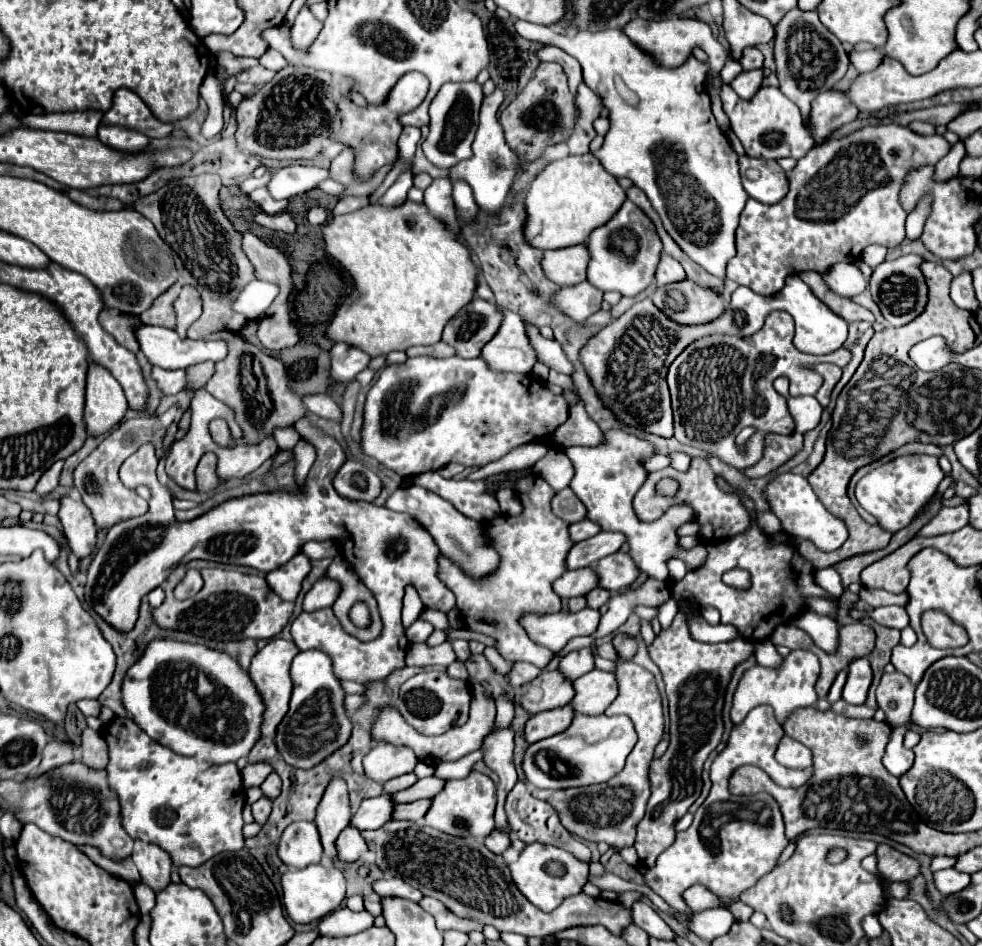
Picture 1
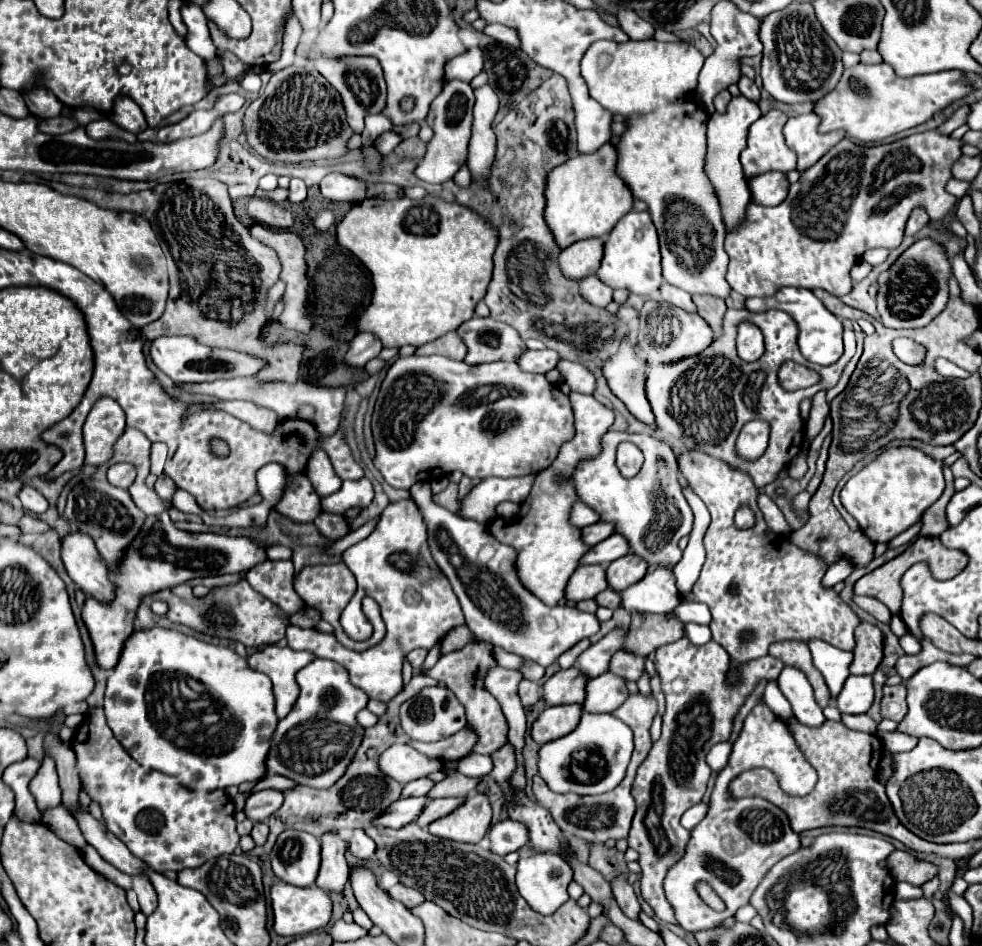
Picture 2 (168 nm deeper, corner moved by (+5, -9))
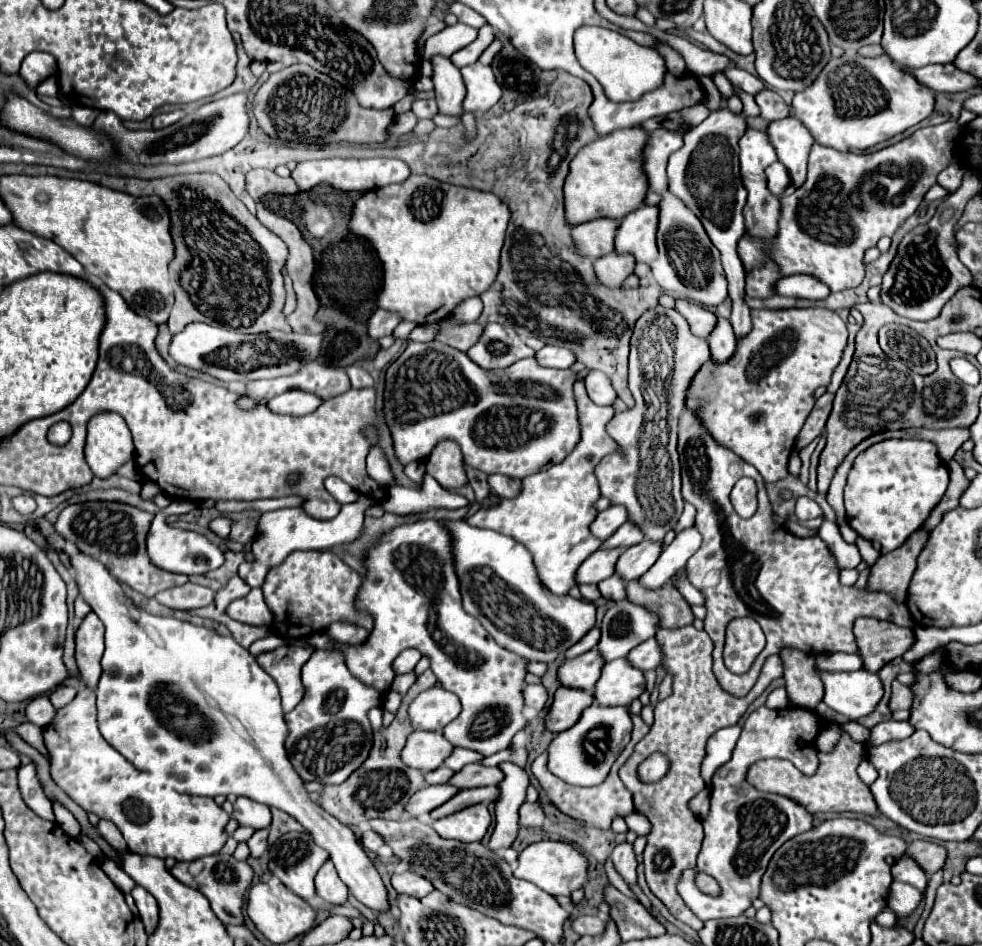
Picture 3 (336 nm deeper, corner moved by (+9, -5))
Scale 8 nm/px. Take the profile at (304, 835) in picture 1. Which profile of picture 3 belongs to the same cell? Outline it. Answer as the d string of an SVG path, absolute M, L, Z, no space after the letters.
M285 833L281 835L271 847L269 847L269 871L281 879L281 883L285 887L289 887L293 893L297 893L299 897L311 901L315 899L315 873L319 871L319 867L329 859L329 853L325 853L325 849L317 847L313 837L309 837L309 833Z

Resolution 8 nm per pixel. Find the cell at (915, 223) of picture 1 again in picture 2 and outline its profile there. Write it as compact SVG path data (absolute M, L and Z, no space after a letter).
M915 209L907 221L907 235L915 235L923 225L929 223L929 215L923 209Z

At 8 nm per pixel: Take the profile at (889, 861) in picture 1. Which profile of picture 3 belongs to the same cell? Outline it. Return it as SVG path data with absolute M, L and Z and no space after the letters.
M919 839L919 841L909 843L909 847L907 847L907 851L905 851L903 855L905 855L905 857L911 857L913 861L917 861L917 865L919 865L927 875L933 875L935 871L939 871L939 869L945 865L947 851L945 851L945 847L941 847L941 845L935 845L935 843L931 843L931 841Z

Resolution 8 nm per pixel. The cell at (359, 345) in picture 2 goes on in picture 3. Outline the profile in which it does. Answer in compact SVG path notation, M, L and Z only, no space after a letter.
M377 309L371 315L371 319L367 321L367 325L369 325L369 337L373 337L377 341L377 339L381 339L385 335L391 335L393 329L399 325L399 321L401 319L395 313L387 313L383 309Z

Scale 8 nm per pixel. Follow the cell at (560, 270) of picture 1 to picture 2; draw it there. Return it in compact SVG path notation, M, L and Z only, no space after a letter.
M591 237L591 239L575 241L567 249L563 249L559 257L559 265L563 273L573 279L583 279L595 273L603 259L603 243L605 241L599 237Z

